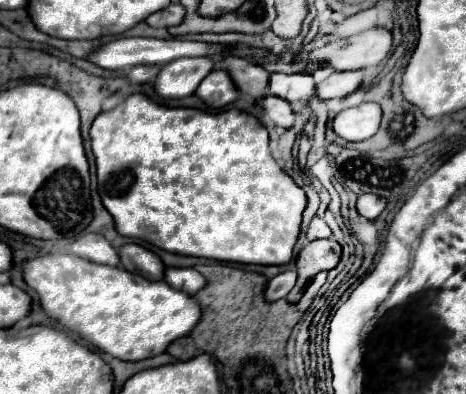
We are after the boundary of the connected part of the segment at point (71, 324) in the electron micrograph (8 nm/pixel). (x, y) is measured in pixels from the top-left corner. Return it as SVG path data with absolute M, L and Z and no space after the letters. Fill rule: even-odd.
M69 254L33 258L25 262L23 276L39 294L41 308L51 318L95 348L121 360L135 362L167 352L169 344L187 336L201 318L197 300L163 280L149 282L125 268L103 266Z

